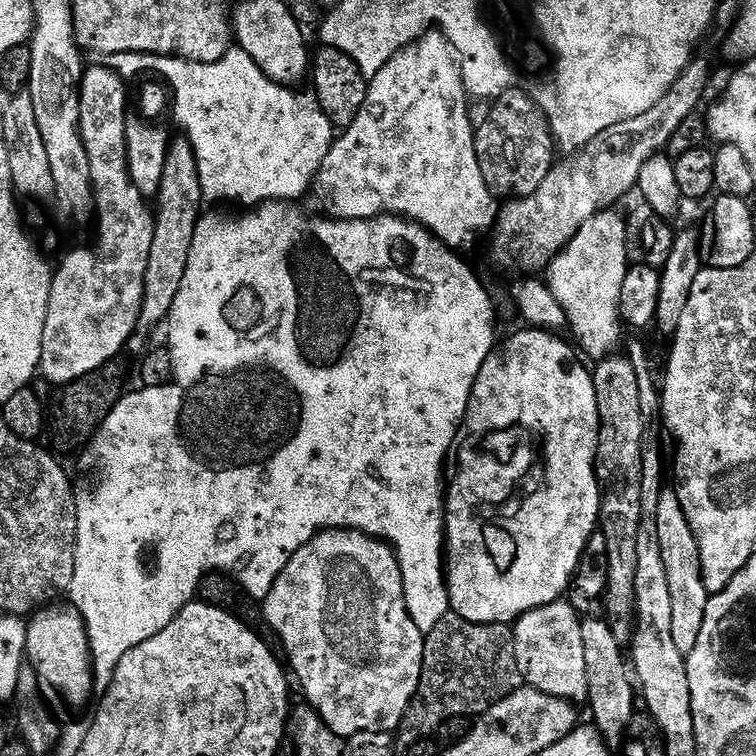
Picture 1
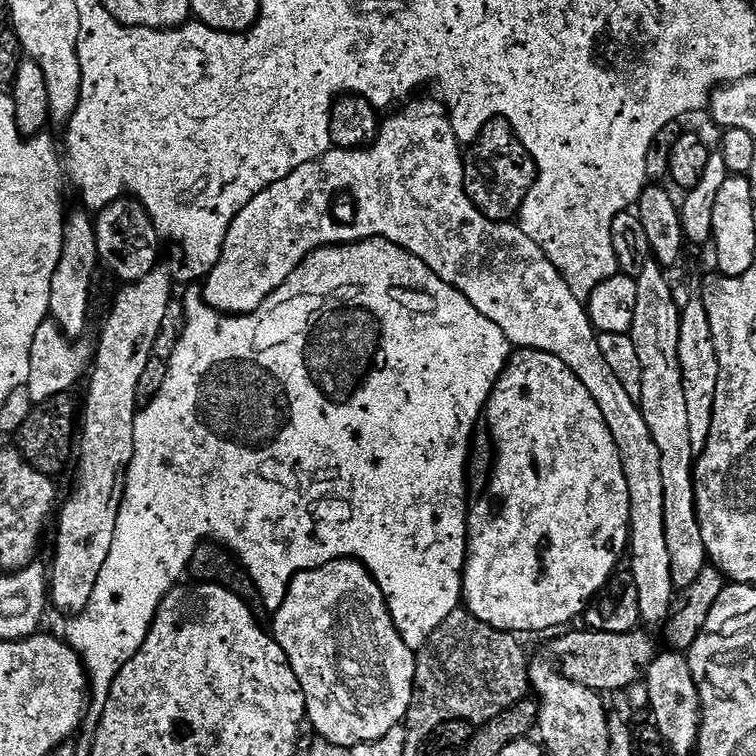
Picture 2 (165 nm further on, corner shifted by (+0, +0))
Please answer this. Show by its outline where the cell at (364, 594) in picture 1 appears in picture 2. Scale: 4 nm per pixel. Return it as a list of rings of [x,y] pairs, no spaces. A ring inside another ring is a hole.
[[[332,560],[326,566],[318,566],[309,572],[300,572],[290,582],[286,598],[271,620],[271,635],[278,642],[278,646],[282,646],[282,650],[302,686],[306,720],[309,725],[312,723],[312,728],[316,731],[315,735],[319,739],[329,740],[351,750],[359,744],[372,744],[378,738],[382,738],[382,734],[390,734],[390,730],[401,727],[405,723],[407,708],[411,704],[412,687],[415,684],[417,653],[410,646],[406,646],[406,642],[400,636],[400,631],[394,626],[382,590],[366,565],[361,564],[359,560]]]

